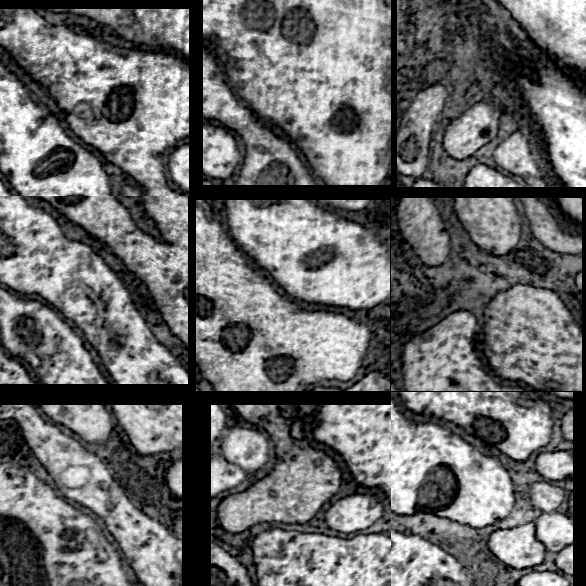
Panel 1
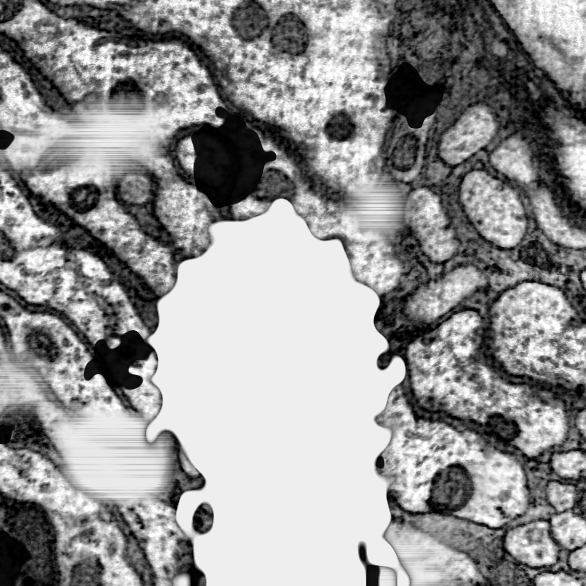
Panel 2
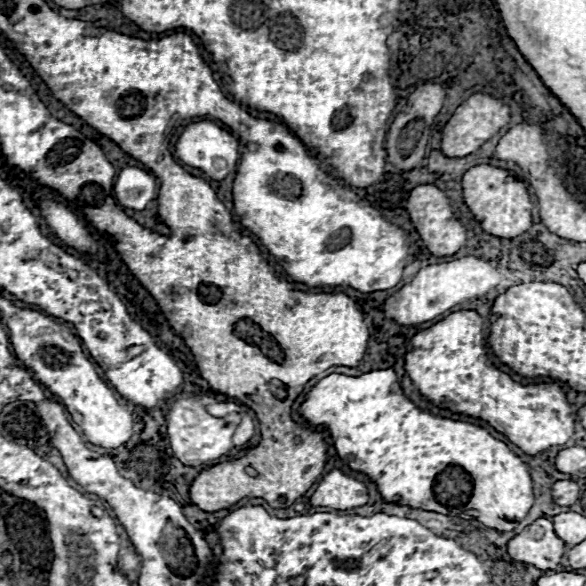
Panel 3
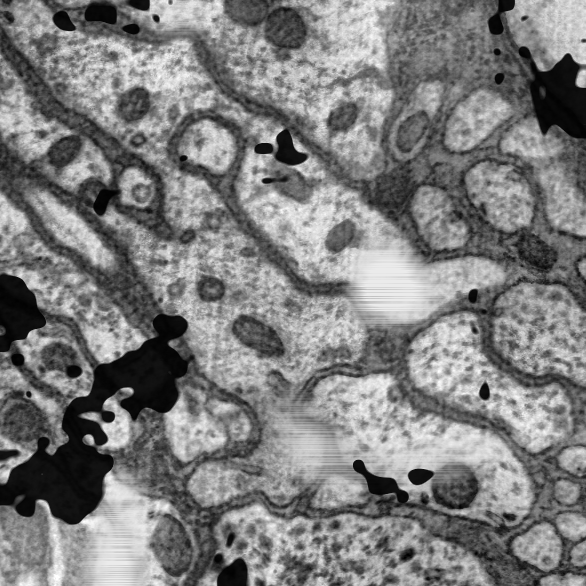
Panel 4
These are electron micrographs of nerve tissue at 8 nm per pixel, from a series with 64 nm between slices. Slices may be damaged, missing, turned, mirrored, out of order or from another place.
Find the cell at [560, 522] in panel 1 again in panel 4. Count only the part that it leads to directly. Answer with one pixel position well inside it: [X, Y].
[573, 527]

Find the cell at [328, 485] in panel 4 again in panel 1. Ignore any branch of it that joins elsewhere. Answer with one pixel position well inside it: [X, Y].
[356, 513]

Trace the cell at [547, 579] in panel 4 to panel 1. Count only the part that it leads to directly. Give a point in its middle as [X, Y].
[546, 585]

